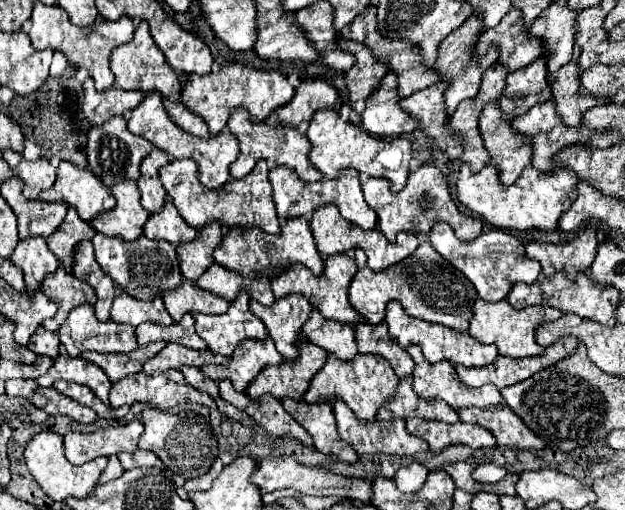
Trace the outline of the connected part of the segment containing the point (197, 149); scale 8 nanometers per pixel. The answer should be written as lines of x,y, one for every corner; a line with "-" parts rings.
149,93
141,105
137,109
133,109
131,119
127,123
129,131
133,135
145,137
147,141
151,141
157,149
163,149
169,159
193,159
197,161
199,167
199,181
207,187
207,189
219,189
221,185
225,185
229,181
229,165
239,157
239,141
235,135
231,135
229,131
223,131
221,135
209,137
209,139
199,139
193,137
185,131
181,131
165,113
163,103
161,103
161,95
159,93

